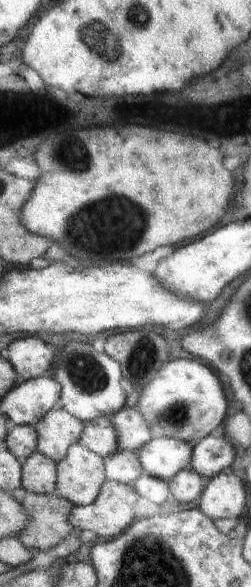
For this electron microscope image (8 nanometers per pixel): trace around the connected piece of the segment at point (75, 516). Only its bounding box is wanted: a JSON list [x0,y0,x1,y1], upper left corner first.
[69,479,139,538]

